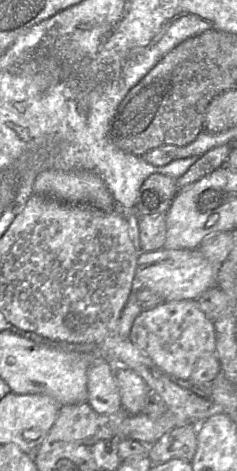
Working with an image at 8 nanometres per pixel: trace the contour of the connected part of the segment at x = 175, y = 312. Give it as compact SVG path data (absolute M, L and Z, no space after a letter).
M196 300L163 302L155 308L143 310L134 320L128 339L166 374L189 380L196 362L205 354L215 353L216 335L213 322L199 308Z

